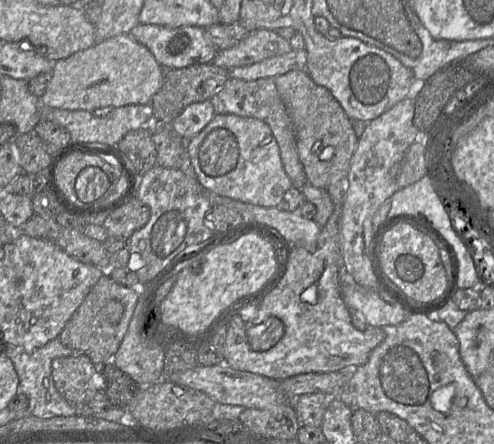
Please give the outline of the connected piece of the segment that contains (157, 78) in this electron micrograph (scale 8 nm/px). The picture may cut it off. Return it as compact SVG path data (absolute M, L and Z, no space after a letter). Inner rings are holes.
M130 33L98 41L94 46L78 51L53 64L52 78L44 94L39 98L44 109L94 111L105 107L149 104L164 81L163 67L150 50L134 39Z

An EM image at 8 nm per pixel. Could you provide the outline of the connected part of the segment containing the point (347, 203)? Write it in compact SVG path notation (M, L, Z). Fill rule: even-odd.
M406 97L367 123L363 134L358 138L351 159L348 173L348 190L341 213L341 251L344 259L344 270L350 273L354 280L365 289L378 289L373 260L373 241L380 223L374 228L373 218L381 204L398 190L397 178L406 152L422 136L422 133L415 127L413 118L414 99Z

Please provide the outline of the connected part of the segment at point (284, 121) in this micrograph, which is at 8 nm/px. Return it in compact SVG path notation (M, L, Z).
M229 78L224 86L211 97L210 101L216 115L233 114L251 117L268 124L278 143L282 164L291 179L292 186L302 188L305 185L308 179L298 155L294 125L278 93L274 78L261 78L254 81Z

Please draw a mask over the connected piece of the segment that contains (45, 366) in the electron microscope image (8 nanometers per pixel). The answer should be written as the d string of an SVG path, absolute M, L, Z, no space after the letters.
M59 338L47 342L40 348L32 352L26 352L22 346L6 344L3 353L12 361L14 369L19 378L17 393L23 393L29 400L27 415L39 418L52 418L55 416L73 416L77 414L89 414L84 411L86 405L70 405L55 387L51 363L57 357L67 357L74 355L85 355L76 350L64 346Z

